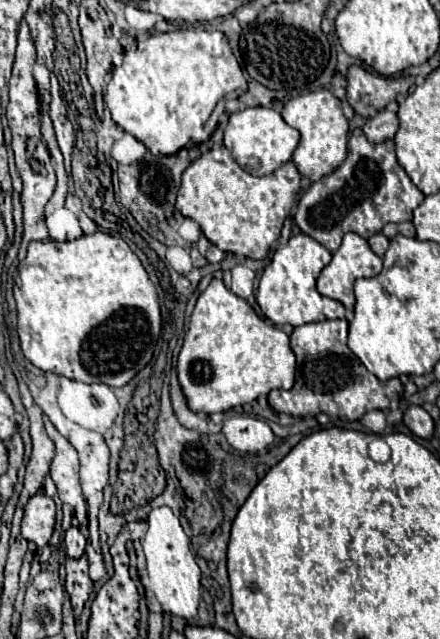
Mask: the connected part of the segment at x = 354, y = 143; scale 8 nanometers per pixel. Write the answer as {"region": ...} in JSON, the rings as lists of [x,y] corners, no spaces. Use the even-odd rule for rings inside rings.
{"region":[[[354,129],[348,141],[348,157],[338,171],[326,175],[302,195],[294,221],[302,233],[316,239],[330,253],[336,253],[346,233],[358,233],[368,239],[382,231],[386,223],[410,221],[414,209],[424,201],[424,195],[412,185],[410,177],[396,161],[394,139],[370,143],[362,129]]]}

